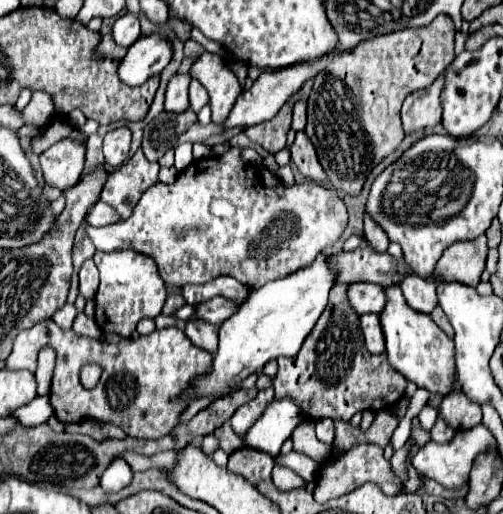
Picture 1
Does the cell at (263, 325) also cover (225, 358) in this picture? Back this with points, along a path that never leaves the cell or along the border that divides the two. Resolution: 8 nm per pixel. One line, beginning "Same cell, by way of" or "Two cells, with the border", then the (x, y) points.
Same cell, by way of (253, 342)

